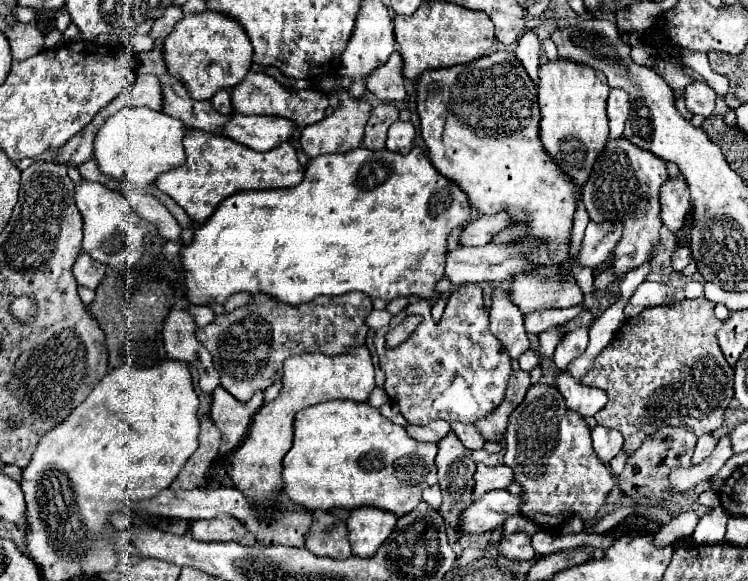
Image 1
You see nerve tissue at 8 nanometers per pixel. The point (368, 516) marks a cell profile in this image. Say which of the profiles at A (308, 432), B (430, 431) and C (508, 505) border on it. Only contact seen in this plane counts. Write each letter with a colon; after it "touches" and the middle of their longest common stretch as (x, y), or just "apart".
A: touches (376, 507)
B: apart
C: apart

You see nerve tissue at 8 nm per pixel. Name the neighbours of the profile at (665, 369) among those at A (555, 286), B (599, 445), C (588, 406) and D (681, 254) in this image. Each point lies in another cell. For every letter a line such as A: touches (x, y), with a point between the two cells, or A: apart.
A: apart
B: touches (617, 431)
C: touches (601, 389)
D: apart

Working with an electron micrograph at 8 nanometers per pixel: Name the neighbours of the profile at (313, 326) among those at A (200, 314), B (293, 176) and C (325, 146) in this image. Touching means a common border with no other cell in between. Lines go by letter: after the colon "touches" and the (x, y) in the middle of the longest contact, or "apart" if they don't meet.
A: touches (208, 323)
B: apart
C: apart

